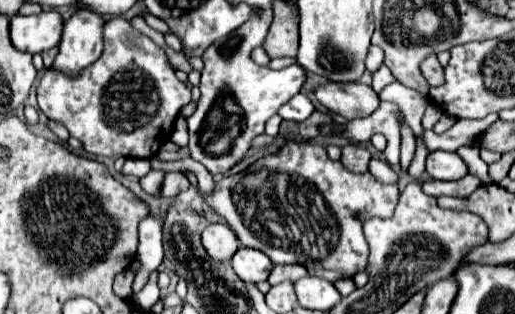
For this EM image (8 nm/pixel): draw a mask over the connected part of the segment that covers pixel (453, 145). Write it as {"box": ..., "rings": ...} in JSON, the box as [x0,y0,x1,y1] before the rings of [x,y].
{"box":[425,113,499,151],"rings":[[[491,113],[483,119],[477,121],[469,121],[469,119],[459,119],[449,131],[445,131],[443,135],[437,135],[433,131],[425,131],[425,143],[429,147],[429,151],[435,149],[443,149],[443,151],[457,151],[463,145],[471,145],[475,147],[479,143],[479,135],[483,135],[483,131],[487,131],[487,127],[491,123],[495,123],[499,119],[497,113]]]}

